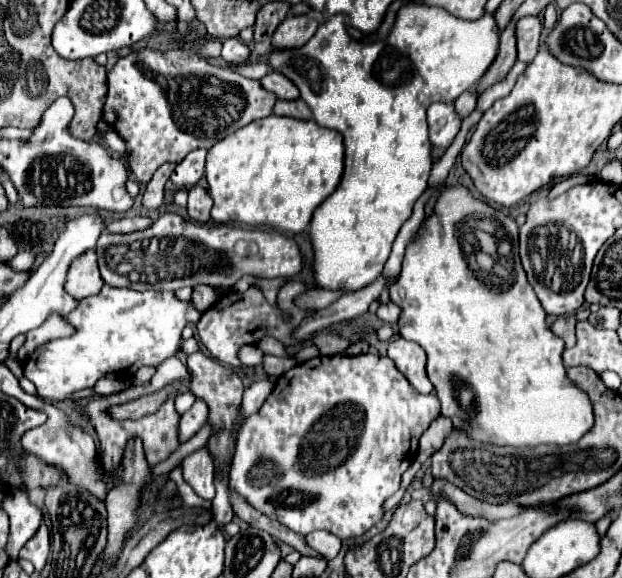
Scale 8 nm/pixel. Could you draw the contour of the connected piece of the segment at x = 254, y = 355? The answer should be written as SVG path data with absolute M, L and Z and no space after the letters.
M245 345L238 352L239 360L250 366L260 365L262 363L264 352L257 345Z

